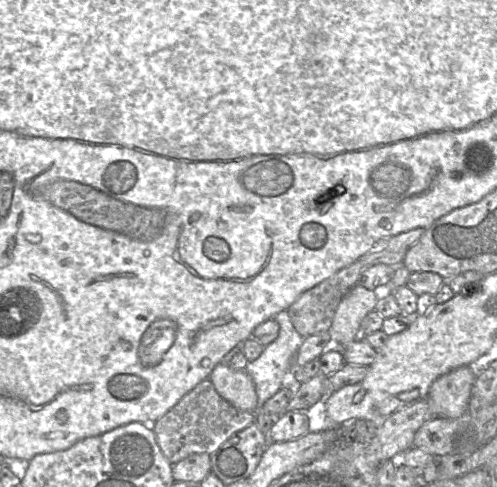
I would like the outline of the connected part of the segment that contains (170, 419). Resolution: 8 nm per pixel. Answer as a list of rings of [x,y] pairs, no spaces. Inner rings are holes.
[[[204,379],[150,426],[162,453],[171,464],[175,464],[191,454],[212,453],[232,435],[252,423],[255,423],[254,411],[237,409],[221,397],[209,379]]]

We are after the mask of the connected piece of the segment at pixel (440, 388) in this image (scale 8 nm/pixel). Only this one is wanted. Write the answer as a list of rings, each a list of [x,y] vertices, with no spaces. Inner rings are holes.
[[[470,365],[456,368],[433,381],[427,400],[436,417],[455,419],[466,414],[476,372]]]

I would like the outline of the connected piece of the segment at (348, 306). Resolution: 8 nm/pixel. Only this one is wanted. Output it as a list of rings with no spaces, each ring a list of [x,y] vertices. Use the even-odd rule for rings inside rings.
[[[356,284],[342,298],[334,314],[329,333],[333,346],[343,349],[361,336],[363,318],[375,310],[377,295],[363,286]]]

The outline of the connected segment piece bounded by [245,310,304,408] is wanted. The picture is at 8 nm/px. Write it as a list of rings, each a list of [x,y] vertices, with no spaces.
[[[287,310],[276,314],[274,319],[279,323],[277,338],[264,346],[261,355],[248,361],[245,367],[255,385],[257,408],[291,380],[293,357],[304,339],[293,326]]]

